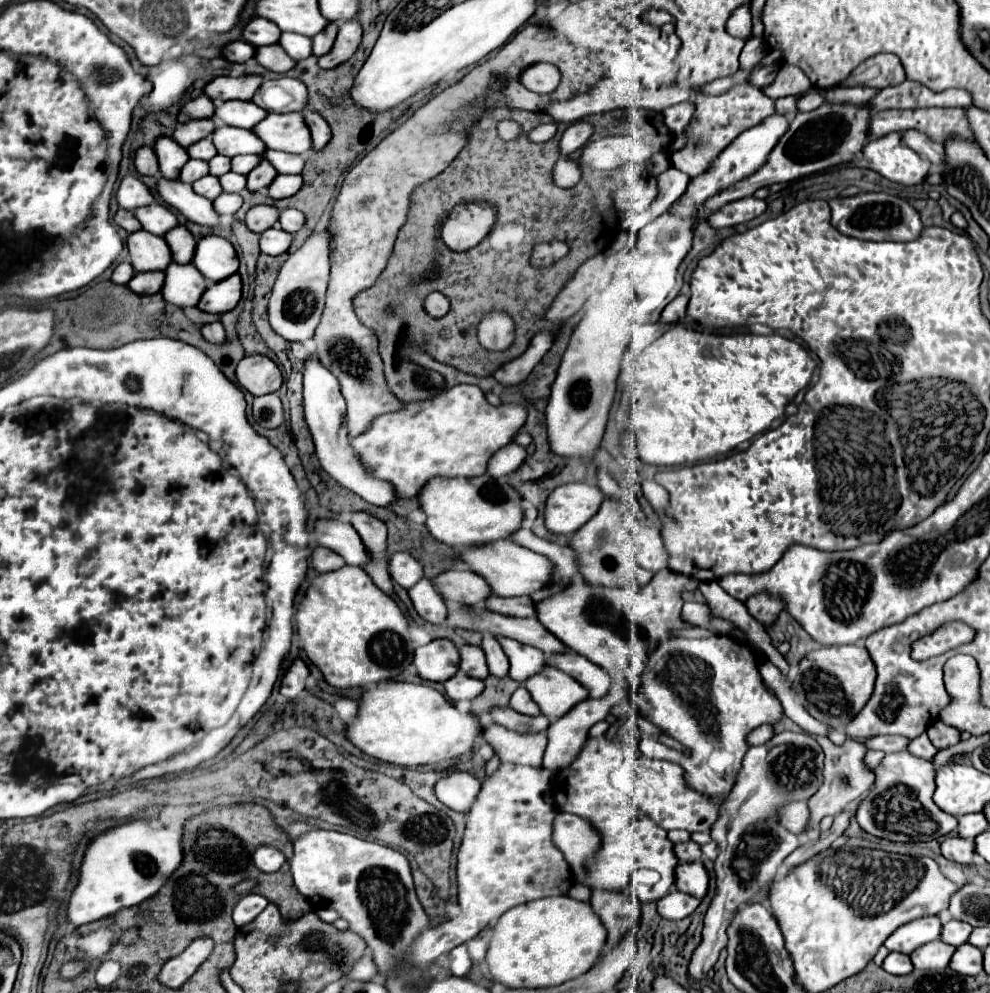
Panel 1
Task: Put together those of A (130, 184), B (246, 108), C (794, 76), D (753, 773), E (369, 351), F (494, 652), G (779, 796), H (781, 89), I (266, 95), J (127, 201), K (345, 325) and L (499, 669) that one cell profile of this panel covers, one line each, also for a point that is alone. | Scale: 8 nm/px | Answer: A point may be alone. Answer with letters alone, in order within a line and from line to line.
A J
B
C H
D G
E K
F L
I

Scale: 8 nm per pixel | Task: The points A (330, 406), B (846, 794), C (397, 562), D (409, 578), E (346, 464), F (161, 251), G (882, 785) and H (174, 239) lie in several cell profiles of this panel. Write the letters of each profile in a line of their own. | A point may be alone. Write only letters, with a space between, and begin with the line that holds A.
A E
B
C D
F
G
H

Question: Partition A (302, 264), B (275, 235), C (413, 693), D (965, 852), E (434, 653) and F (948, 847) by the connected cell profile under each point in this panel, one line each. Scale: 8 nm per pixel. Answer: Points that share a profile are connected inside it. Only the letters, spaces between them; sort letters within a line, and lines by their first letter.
A
B
C
D F
E

